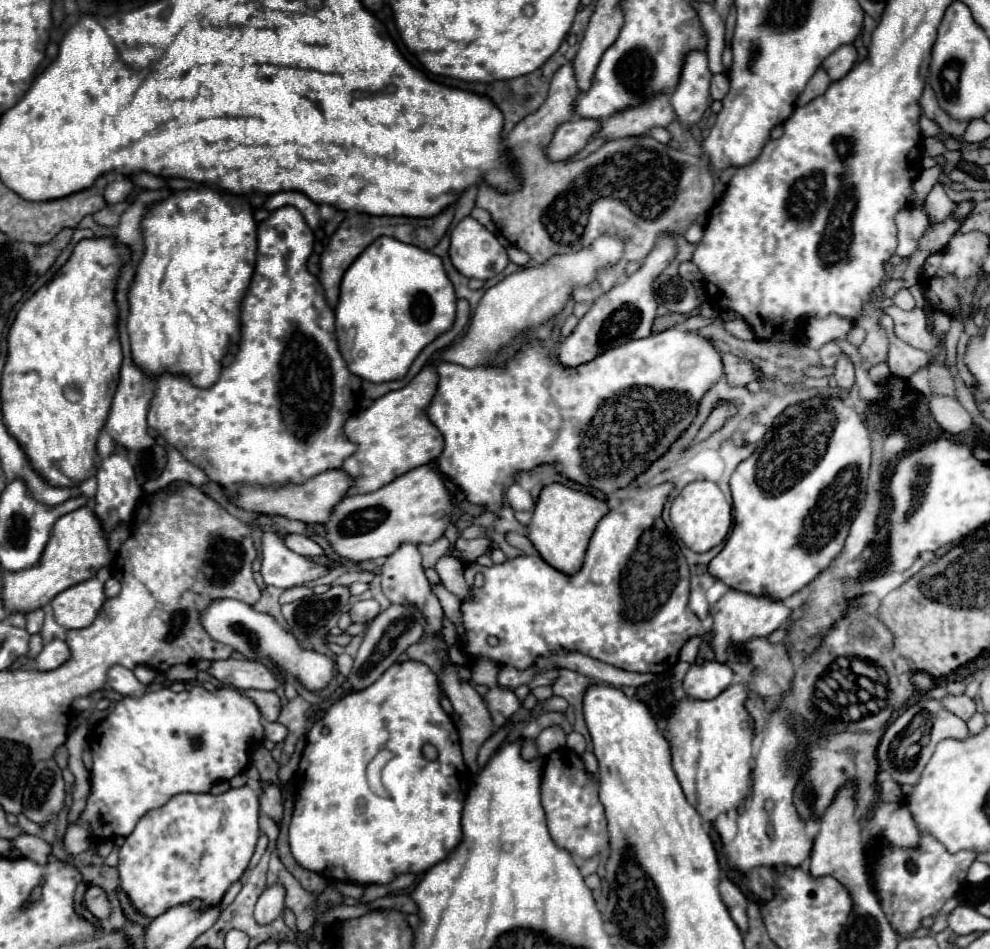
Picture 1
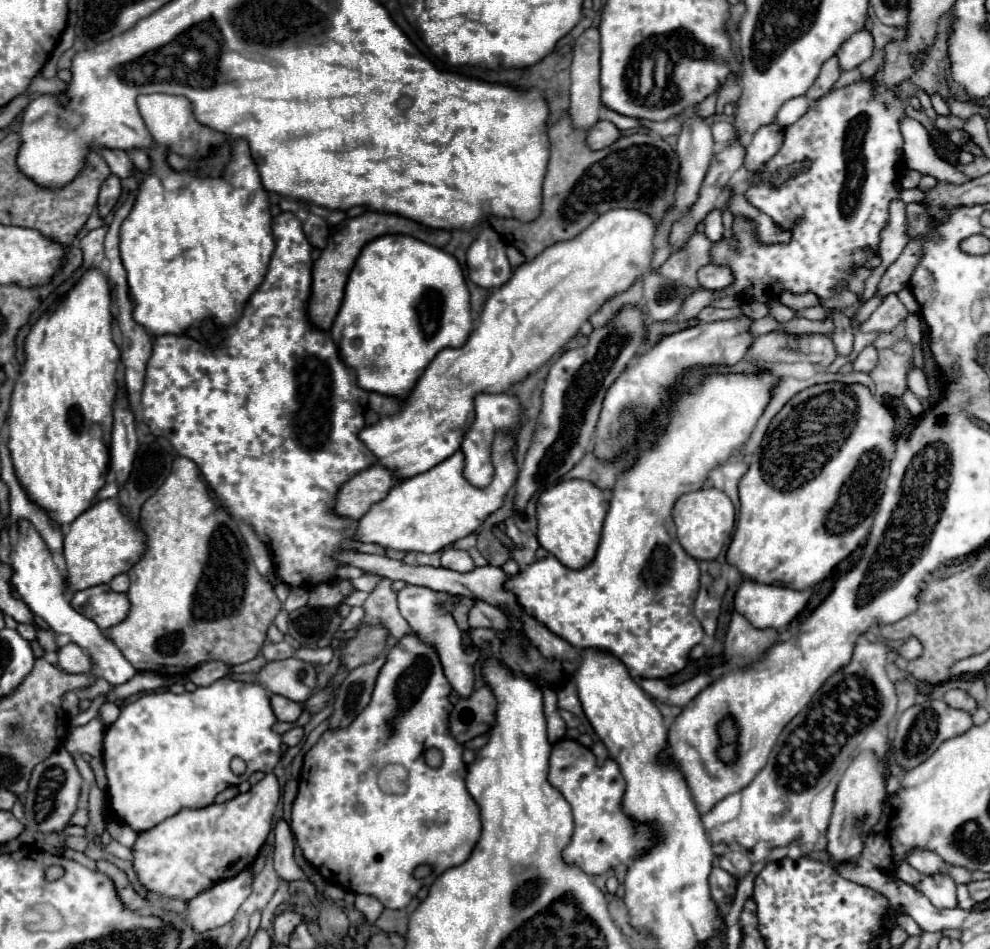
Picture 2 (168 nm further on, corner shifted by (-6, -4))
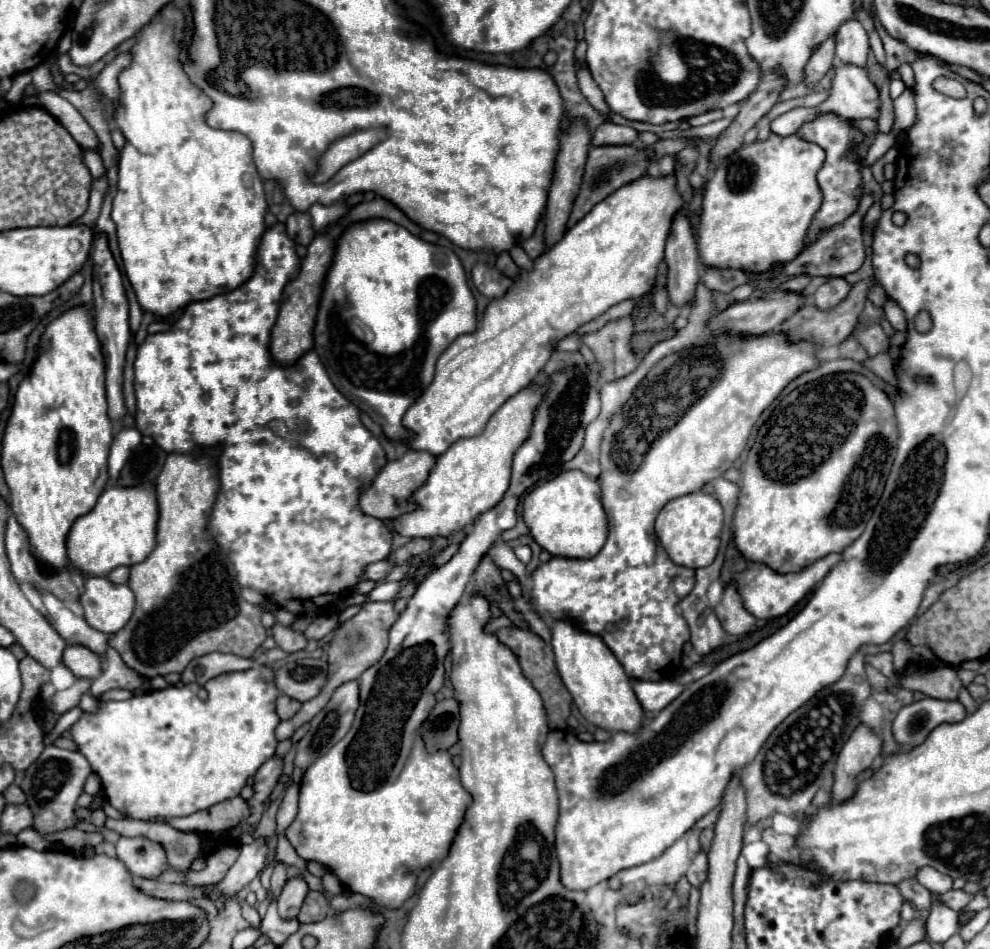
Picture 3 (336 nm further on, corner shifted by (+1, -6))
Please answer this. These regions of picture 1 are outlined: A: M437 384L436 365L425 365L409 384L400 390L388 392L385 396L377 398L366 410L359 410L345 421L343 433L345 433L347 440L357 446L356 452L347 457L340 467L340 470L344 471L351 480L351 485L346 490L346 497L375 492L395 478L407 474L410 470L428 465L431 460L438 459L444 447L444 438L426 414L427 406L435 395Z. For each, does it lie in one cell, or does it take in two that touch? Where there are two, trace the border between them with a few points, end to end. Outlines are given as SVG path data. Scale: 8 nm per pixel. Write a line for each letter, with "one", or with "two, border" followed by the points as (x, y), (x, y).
A: one

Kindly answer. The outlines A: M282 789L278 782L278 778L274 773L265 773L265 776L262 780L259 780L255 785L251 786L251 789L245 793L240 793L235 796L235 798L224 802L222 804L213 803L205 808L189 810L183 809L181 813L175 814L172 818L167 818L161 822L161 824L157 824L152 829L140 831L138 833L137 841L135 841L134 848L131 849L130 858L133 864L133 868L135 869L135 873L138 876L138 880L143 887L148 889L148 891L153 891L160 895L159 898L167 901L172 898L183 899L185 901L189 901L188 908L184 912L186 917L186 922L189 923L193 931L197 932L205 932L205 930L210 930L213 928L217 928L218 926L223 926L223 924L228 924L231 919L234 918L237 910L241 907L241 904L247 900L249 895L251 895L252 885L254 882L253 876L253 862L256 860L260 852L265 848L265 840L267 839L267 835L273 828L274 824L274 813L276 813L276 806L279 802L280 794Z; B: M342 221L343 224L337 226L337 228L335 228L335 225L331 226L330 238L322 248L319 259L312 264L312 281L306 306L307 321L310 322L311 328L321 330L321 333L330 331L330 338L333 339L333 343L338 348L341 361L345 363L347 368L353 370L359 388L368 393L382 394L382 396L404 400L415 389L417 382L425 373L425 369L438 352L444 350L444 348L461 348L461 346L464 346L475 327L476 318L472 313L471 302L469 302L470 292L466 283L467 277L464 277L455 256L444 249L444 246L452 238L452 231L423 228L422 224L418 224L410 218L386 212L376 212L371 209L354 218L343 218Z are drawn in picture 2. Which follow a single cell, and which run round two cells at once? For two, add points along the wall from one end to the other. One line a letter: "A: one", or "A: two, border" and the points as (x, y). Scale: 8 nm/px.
A: two, border (252, 863), (230, 877), (217, 880), (189, 901)
B: two, border (443, 249), (406, 233), (384, 233), (371, 239), (354, 260), (330, 330)

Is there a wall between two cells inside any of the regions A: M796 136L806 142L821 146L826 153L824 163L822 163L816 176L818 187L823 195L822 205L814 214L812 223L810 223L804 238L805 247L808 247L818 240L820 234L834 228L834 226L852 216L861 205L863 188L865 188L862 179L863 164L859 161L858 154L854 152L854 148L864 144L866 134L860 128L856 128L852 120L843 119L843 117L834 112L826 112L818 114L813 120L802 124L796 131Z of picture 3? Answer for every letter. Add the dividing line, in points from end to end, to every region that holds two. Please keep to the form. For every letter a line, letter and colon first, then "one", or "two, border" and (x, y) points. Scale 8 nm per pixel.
A: one

